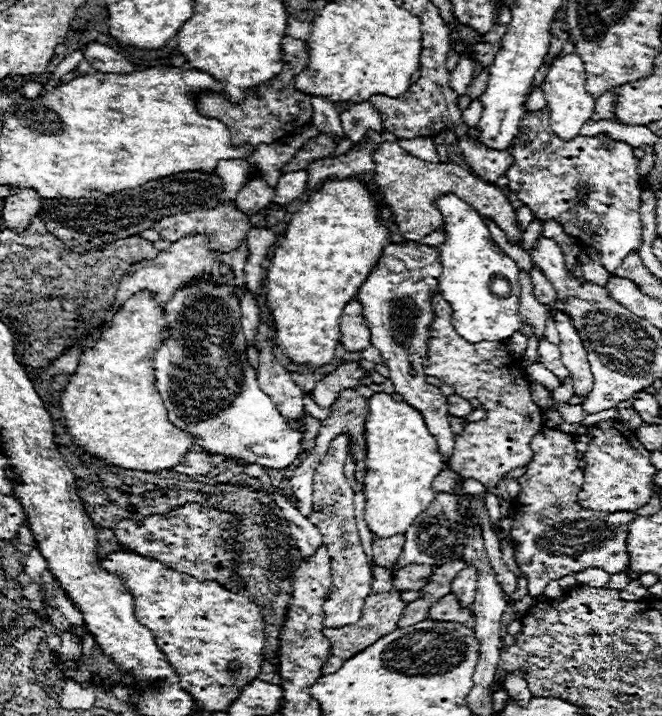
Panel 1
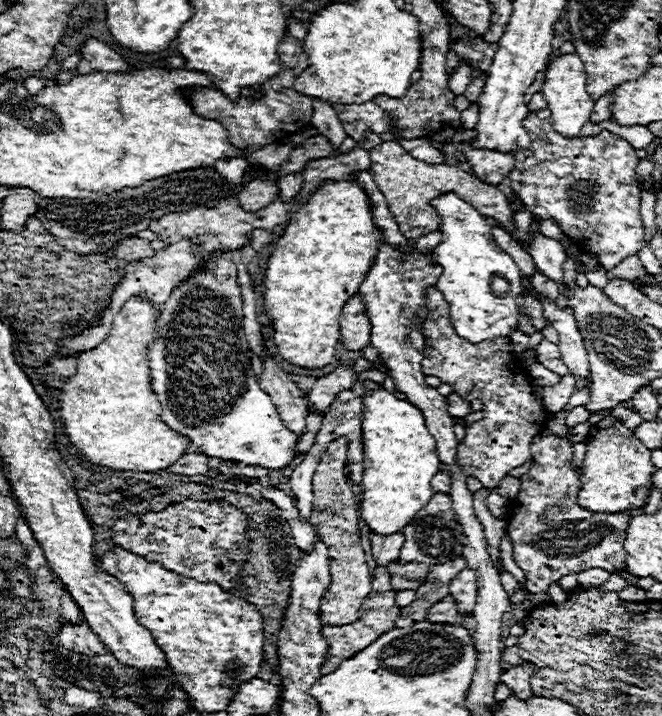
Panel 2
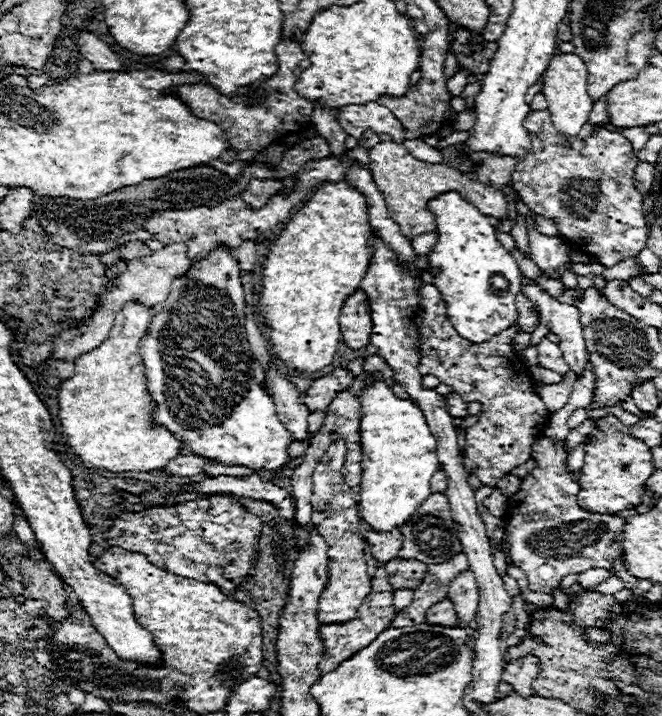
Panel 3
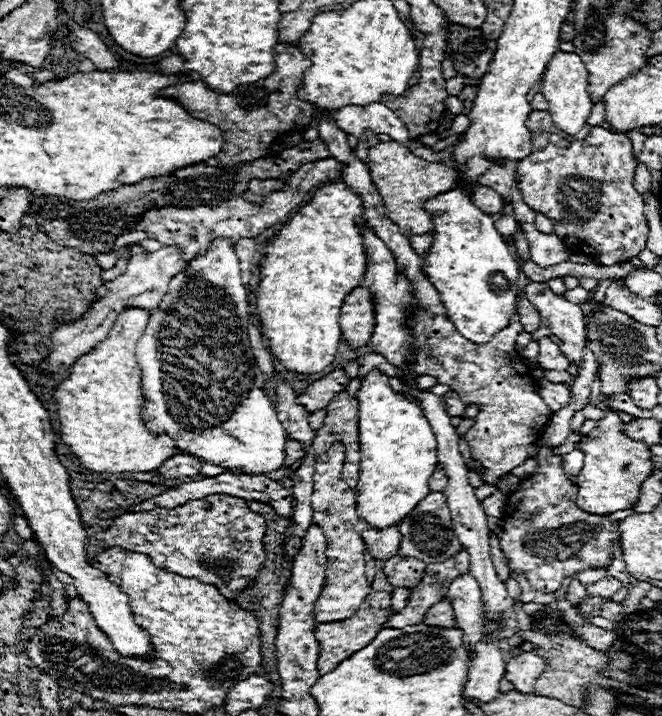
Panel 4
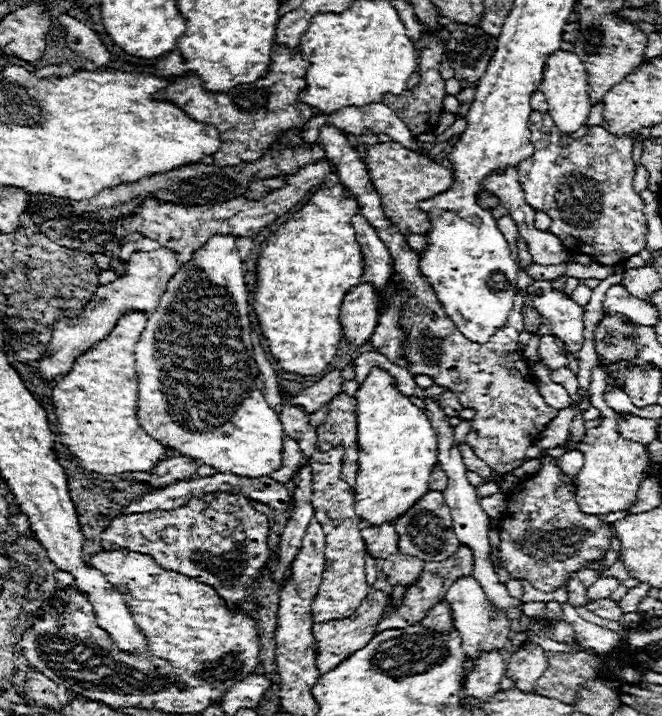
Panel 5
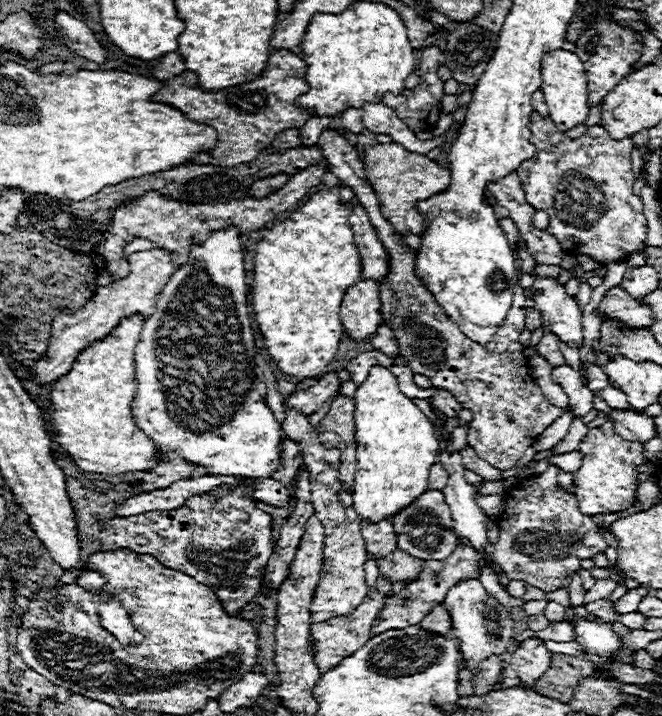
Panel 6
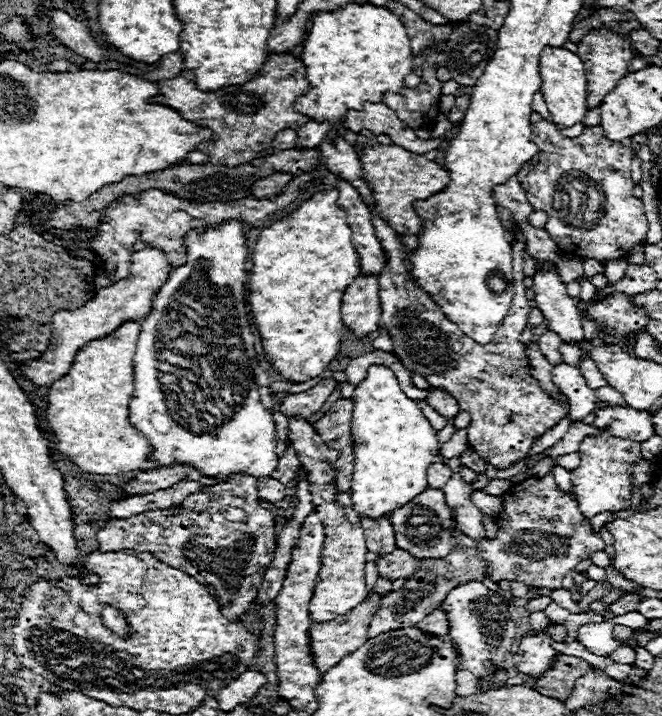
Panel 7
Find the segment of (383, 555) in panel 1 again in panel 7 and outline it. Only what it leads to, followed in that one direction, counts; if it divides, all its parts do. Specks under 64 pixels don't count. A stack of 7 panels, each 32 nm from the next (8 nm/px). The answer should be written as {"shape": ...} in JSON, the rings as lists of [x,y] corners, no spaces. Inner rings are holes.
{"shape":[[[360,516],[362,518],[362,528],[366,532],[366,546],[368,552],[374,552],[378,556],[392,552],[396,548],[396,540],[394,540],[394,530],[392,524],[388,520],[388,516],[380,516],[380,518],[368,518],[368,516]]]}

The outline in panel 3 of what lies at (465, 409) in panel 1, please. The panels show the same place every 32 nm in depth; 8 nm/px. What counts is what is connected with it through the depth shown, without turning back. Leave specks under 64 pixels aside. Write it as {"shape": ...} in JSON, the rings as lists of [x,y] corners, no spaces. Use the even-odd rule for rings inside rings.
{"shape":[[[456,392],[446,394],[444,400],[446,400],[446,410],[450,412],[450,416],[454,416],[454,418],[464,418],[466,416],[466,404],[462,402],[462,398]]]}

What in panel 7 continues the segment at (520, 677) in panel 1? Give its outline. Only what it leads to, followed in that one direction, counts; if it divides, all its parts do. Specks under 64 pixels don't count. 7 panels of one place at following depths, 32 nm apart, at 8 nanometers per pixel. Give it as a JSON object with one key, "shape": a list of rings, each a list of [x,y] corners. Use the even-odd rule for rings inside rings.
{"shape":[[[548,628],[538,630],[520,642],[518,652],[512,656],[512,664],[520,670],[520,674],[540,674],[550,666],[556,652],[550,646],[554,640],[544,634],[546,630]]]}

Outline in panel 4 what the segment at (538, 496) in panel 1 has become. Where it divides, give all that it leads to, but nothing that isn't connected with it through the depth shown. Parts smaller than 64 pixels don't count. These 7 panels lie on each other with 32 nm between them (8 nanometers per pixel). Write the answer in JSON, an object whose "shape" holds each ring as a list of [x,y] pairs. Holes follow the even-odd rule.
{"shape":[[[538,448],[538,468],[534,476],[526,478],[520,488],[508,496],[508,510],[502,518],[500,548],[508,562],[508,568],[526,576],[530,586],[540,592],[554,592],[562,586],[562,580],[570,574],[586,570],[590,566],[608,568],[608,558],[614,552],[614,540],[618,540],[618,522],[610,522],[608,516],[594,516],[582,512],[574,498],[578,486],[564,474],[562,456],[554,456],[550,448]]]}

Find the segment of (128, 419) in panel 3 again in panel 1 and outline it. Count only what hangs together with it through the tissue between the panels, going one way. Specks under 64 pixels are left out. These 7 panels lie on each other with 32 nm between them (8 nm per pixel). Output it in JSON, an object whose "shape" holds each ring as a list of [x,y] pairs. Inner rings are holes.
{"shape":[[[140,292],[138,296],[126,300],[126,304],[114,316],[110,328],[102,334],[102,340],[94,348],[82,352],[76,374],[70,376],[60,396],[60,408],[74,444],[80,446],[88,456],[126,470],[156,472],[168,470],[178,464],[182,456],[186,456],[194,446],[192,436],[186,436],[186,432],[172,428],[172,424],[166,420],[166,408],[154,388],[156,380],[152,368],[152,352],[162,340],[164,326],[166,324],[162,318],[162,308],[158,306],[158,302],[154,302],[148,292]]]}

